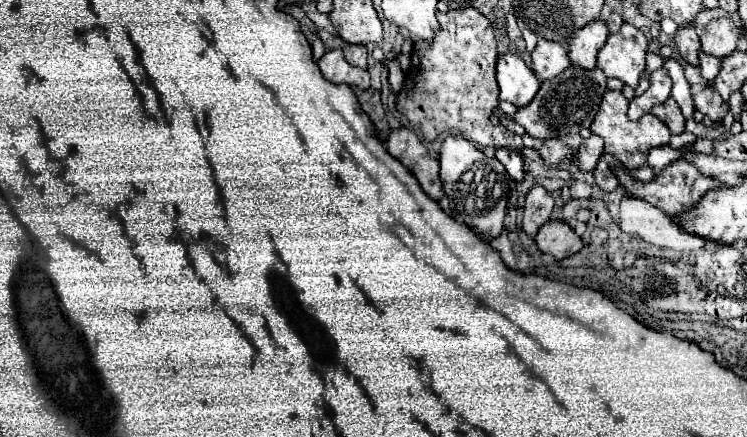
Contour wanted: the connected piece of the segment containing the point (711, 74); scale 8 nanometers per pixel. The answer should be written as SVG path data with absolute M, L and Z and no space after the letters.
M700 53L700 75L702 75L706 81L712 81L712 79L718 75L718 69L720 69L720 59L718 59L718 57Z

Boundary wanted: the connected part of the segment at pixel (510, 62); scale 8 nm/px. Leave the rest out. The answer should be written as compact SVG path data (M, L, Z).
M512 53L498 57L496 79L500 85L500 99L510 101L516 107L528 105L540 87L540 81L532 73L532 69Z

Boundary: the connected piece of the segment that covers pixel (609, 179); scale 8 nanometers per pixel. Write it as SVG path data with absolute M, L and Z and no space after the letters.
M604 153L604 155L598 159L598 165L596 165L596 169L594 169L594 177L596 177L596 183L598 183L600 189L610 189L612 183L618 181L617 177L614 177L612 169L610 169L612 161L614 161L614 157L608 155L608 153Z

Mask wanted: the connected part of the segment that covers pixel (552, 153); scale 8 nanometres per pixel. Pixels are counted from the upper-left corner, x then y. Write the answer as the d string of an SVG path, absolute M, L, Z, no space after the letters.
M552 139L552 141L546 141L546 145L540 147L540 155L550 161L550 163L558 163L562 161L562 157L572 157L576 153L572 153L566 145L562 145L558 139Z

